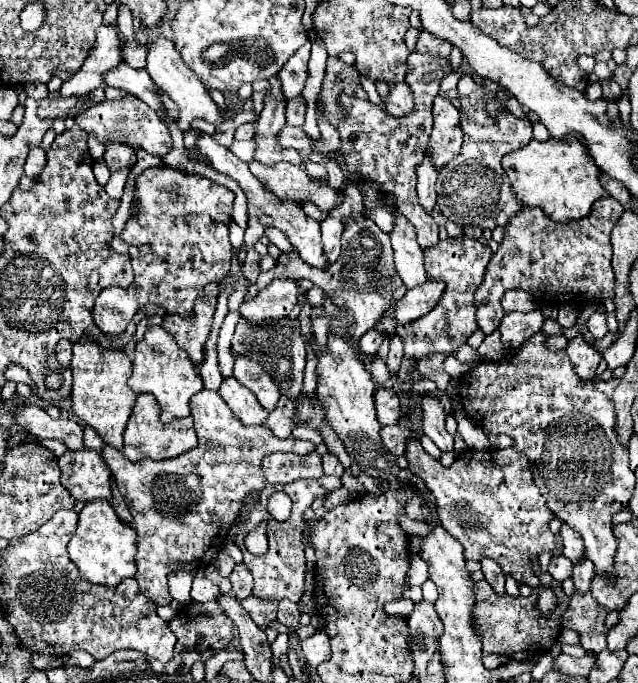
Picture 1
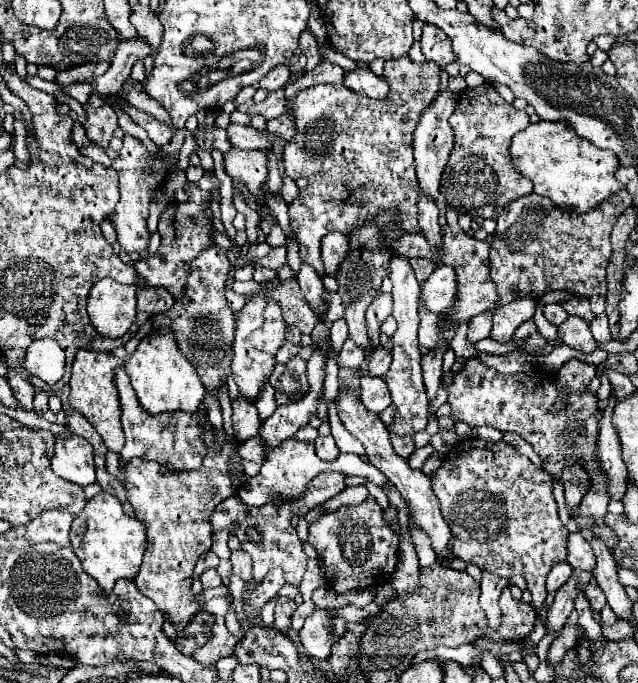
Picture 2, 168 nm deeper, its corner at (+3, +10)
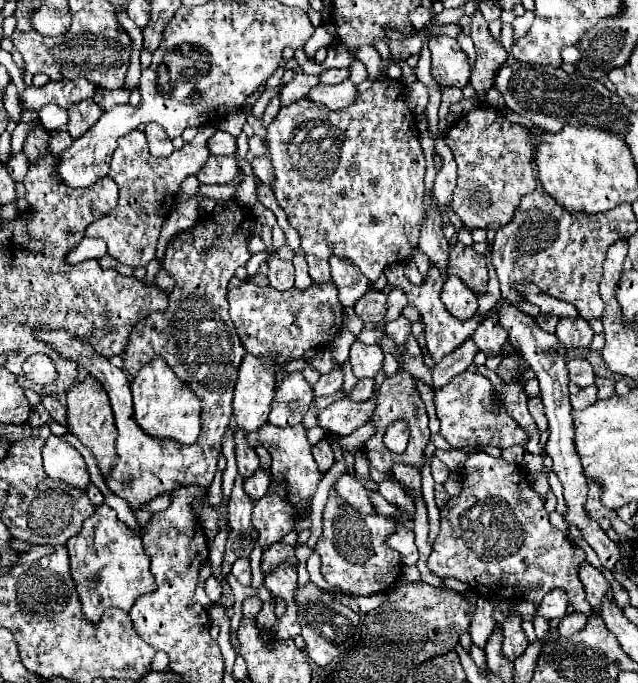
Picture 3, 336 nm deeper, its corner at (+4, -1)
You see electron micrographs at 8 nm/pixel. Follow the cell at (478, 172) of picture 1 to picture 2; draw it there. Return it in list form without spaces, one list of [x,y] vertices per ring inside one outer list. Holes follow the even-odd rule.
[[[488,83],[462,93],[456,111],[450,117],[454,149],[442,177],[442,195],[452,209],[470,217],[498,219],[510,201],[532,193],[532,181],[524,177],[510,159],[512,137],[528,125],[528,113],[514,109]]]

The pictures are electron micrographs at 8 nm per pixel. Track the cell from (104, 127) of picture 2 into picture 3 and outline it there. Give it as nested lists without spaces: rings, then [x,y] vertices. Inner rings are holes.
[[[89,98],[89,100],[83,100],[83,102],[79,102],[79,104],[73,104],[73,106],[67,110],[67,114],[69,114],[69,124],[67,124],[69,134],[71,134],[73,138],[77,138],[77,136],[83,136],[83,134],[101,118],[103,108],[97,106],[97,104]]]

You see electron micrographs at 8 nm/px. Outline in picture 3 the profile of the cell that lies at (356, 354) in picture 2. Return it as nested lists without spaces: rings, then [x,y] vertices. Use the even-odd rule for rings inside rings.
[[[337,366],[331,374],[321,376],[319,382],[313,386],[315,396],[333,396],[343,384],[343,366]]]

